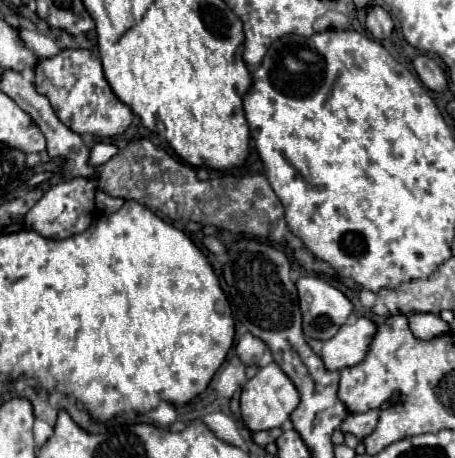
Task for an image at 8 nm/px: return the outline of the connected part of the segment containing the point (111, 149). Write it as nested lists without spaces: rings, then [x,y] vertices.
[[[106,143],[94,145],[92,151],[90,151],[90,161],[88,161],[88,165],[92,165],[94,169],[98,169],[98,167],[104,165],[106,161],[110,161],[116,153],[118,153],[118,149],[116,149],[114,145],[106,145]]]

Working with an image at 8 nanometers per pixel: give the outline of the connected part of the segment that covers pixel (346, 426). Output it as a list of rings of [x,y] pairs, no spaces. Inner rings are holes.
[[[378,411],[350,413],[350,415],[342,421],[340,431],[342,431],[342,433],[352,433],[352,435],[356,435],[358,439],[364,439],[364,437],[376,427],[376,421],[378,421]]]

